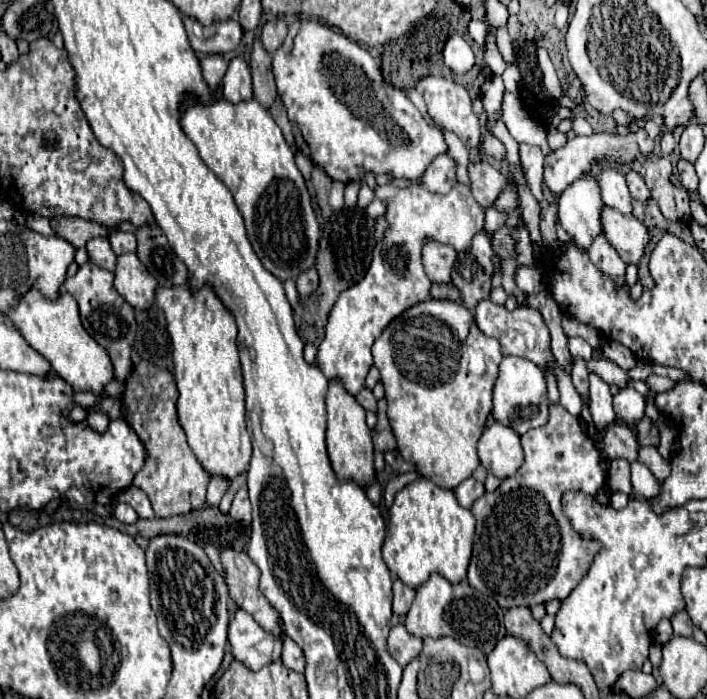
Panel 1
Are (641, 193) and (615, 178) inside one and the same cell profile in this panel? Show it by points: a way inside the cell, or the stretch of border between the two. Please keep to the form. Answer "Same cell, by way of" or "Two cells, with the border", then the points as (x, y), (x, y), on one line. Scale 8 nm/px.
Two cells, with the border (626, 172), (626, 182), (629, 186), (629, 191), (632, 200)

